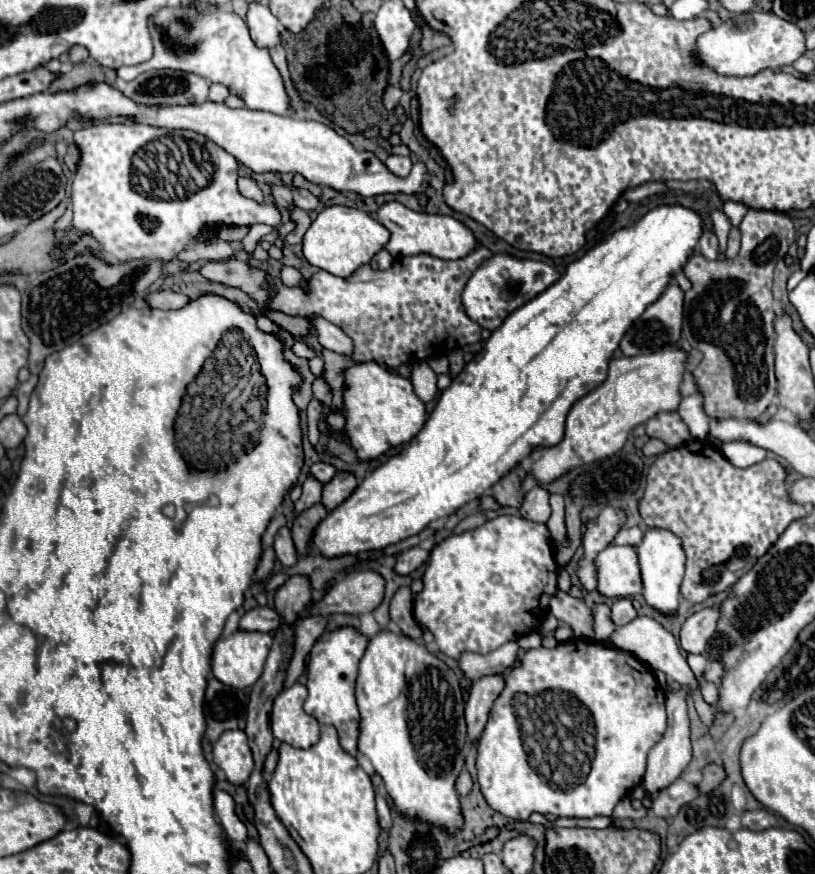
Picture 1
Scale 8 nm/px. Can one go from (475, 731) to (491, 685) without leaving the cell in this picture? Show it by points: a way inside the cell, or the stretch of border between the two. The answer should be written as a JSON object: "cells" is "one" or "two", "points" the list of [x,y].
{"cells":"one","points":[[477,727]]}

